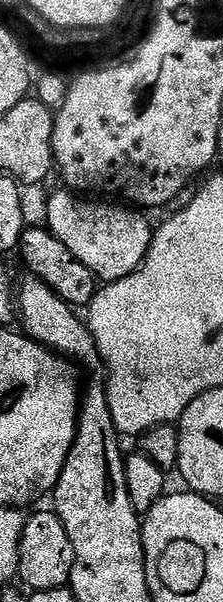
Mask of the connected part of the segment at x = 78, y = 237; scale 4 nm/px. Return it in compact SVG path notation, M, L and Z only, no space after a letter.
M71 191L62 192L53 194L47 201L46 228L69 247L71 254L93 276L100 282L110 283L133 275L143 266L151 246L153 225L142 217L142 212L119 203L104 203L99 199L84 199Z

